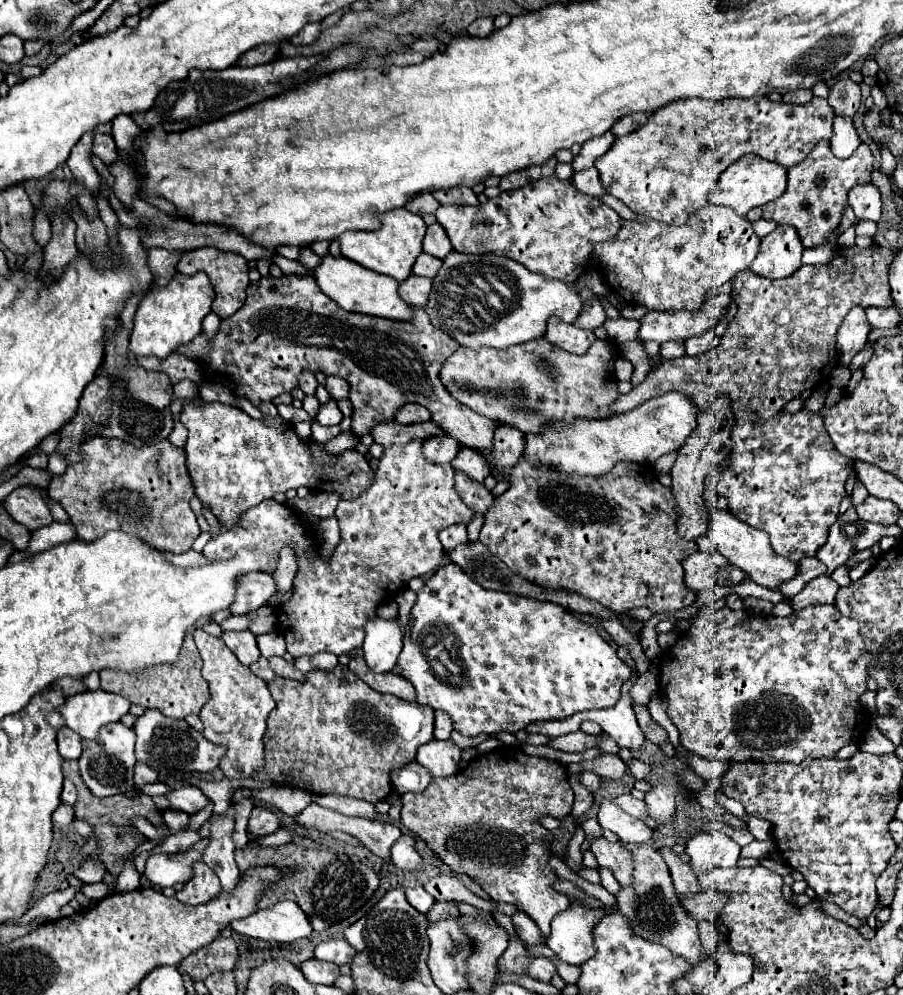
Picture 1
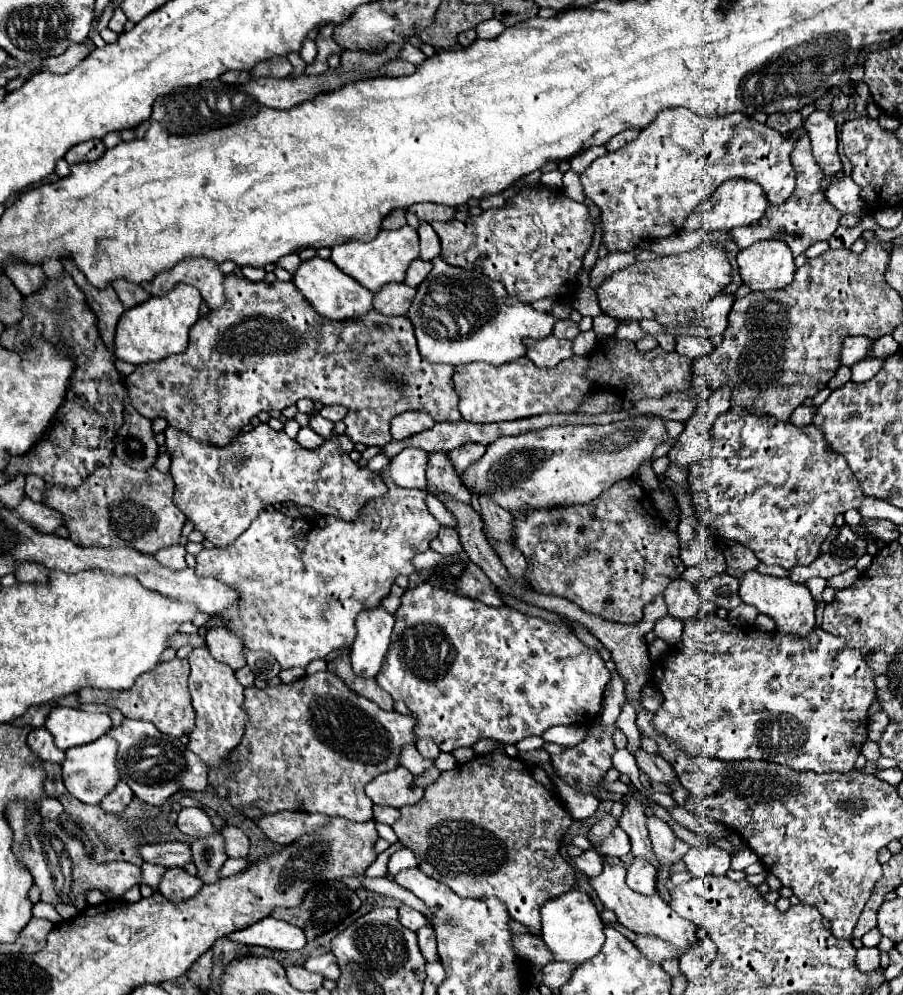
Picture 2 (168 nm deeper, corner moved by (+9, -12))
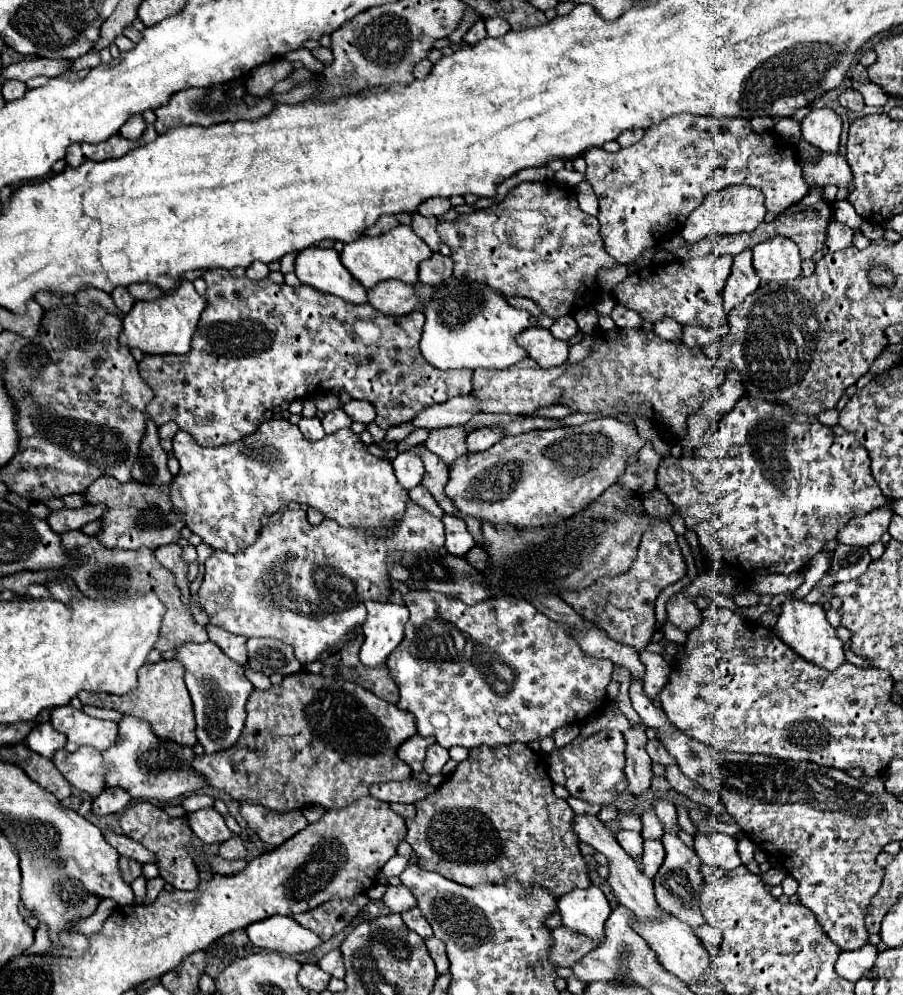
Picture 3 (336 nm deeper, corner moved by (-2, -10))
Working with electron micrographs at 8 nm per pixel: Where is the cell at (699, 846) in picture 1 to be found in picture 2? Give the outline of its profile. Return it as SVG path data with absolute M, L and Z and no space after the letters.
M703 844L699 848L691 848L685 856L683 862L687 866L687 872L695 878L699 876L725 876L731 864L731 854L713 846L713 844Z

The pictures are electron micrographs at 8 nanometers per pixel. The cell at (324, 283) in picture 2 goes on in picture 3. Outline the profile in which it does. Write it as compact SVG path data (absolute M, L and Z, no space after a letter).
M312 246L302 250L294 260L294 272L302 284L308 284L320 292L340 296L352 304L366 302L366 288L350 276L334 248Z

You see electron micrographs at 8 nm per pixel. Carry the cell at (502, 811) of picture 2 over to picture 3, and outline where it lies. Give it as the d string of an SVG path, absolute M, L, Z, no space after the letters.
M508 744L508 746L496 746L496 748L488 748L488 746L480 746L480 748L472 748L468 750L470 756L460 762L454 770L454 774L450 774L432 794L428 794L428 798L424 798L422 802L416 802L416 816L414 818L408 818L406 820L406 828L408 828L408 834L406 834L406 840L408 844L414 848L416 852L416 864L424 870L430 870L430 872L438 872L442 874L444 878L448 880L454 880L458 884L464 884L464 886L476 886L476 884L502 884L506 876L514 876L520 884L524 886L532 886L532 884L540 884L540 886L546 886L550 890L550 894L554 898L560 898L560 894L566 894L574 888L588 888L590 886L590 878L588 878L588 868L586 868L586 862L584 862L584 856L580 854L578 850L578 836L572 832L572 818L574 818L574 812L572 808L568 806L566 800L560 800L554 796L552 792L552 780L546 772L546 760L542 756L538 756L534 750L530 750L526 744Z

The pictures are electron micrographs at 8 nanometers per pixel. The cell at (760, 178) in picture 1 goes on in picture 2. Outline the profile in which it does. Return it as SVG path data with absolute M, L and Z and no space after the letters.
M733 178L723 182L709 198L705 198L695 212L689 216L689 220L685 222L685 230L703 230L703 232L711 232L711 230L731 230L735 226L749 226L757 220L761 220L761 216L765 214L769 202L765 192L757 186L757 182L751 180L741 180L741 178Z

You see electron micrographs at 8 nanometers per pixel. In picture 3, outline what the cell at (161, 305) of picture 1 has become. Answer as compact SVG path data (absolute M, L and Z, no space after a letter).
M184 280L172 294L166 294L154 302L136 302L134 308L122 318L120 344L140 348L144 354L188 354L190 340L204 306L206 302L194 290L192 282Z

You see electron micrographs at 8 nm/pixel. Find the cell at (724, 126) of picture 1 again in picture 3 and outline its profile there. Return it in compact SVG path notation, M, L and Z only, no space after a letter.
M676 114L662 120L658 126L648 128L638 144L620 148L614 154L606 152L604 148L590 148L584 152L584 160L588 164L586 180L592 184L600 202L600 236L606 244L606 252L620 264L636 262L636 258L640 258L644 250L656 248L666 236L680 232L686 224L688 214L696 210L708 194L726 186L746 184L762 190L765 207L774 214L784 212L788 206L794 206L800 202L800 198L804 198L804 194L808 194L794 146L784 142L776 134L752 132L746 118Z

